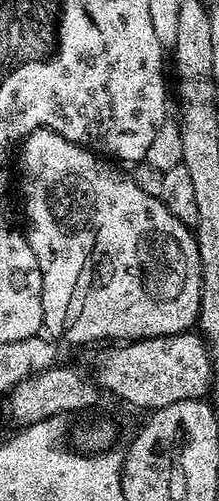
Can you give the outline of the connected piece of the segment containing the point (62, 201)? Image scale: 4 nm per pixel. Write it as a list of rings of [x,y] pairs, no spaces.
[[[41,129],[35,130],[28,138],[23,139],[17,150],[17,182],[23,185],[23,210],[27,213],[27,226],[25,233],[27,243],[33,248],[33,256],[37,256],[37,264],[41,268],[43,277],[43,330],[46,331],[52,339],[63,342],[103,342],[106,338],[115,338],[111,340],[138,340],[141,338],[167,338],[170,334],[186,334],[196,325],[199,316],[199,305],[201,304],[201,292],[203,291],[203,269],[201,268],[201,256],[199,255],[199,241],[195,239],[192,227],[185,225],[181,220],[177,220],[171,215],[171,210],[154,193],[150,194],[147,190],[142,190],[131,178],[126,178],[118,165],[112,164],[106,157],[96,156],[88,147],[79,146],[76,142],[65,140],[56,130]]]

